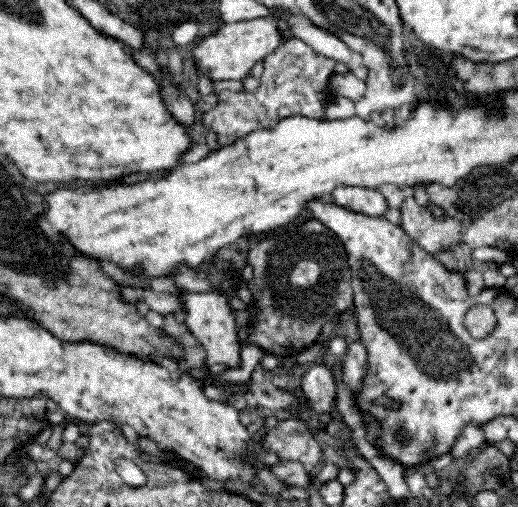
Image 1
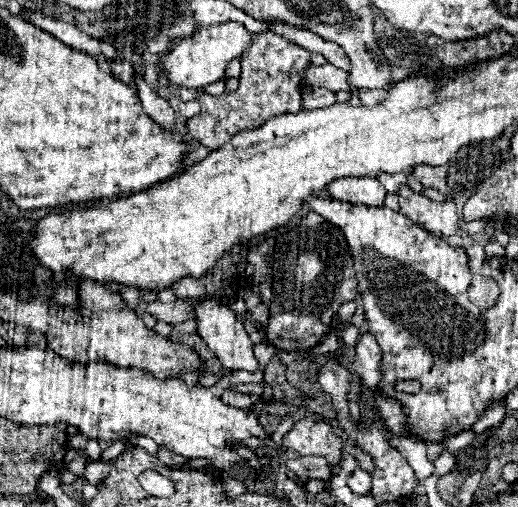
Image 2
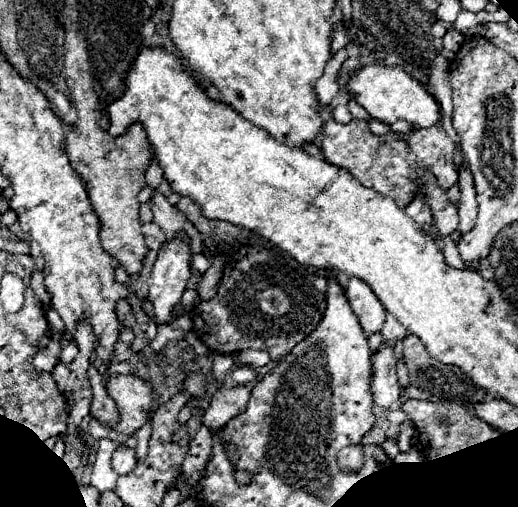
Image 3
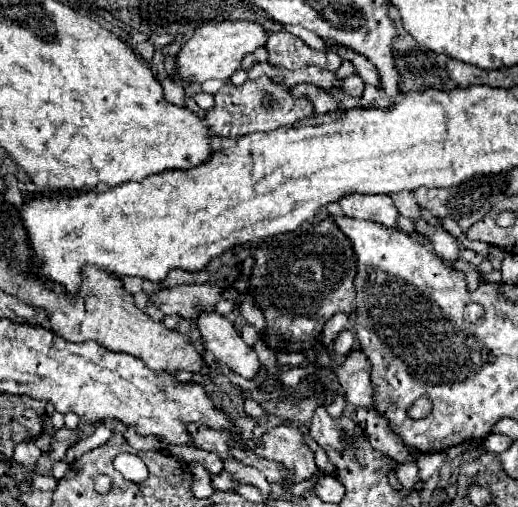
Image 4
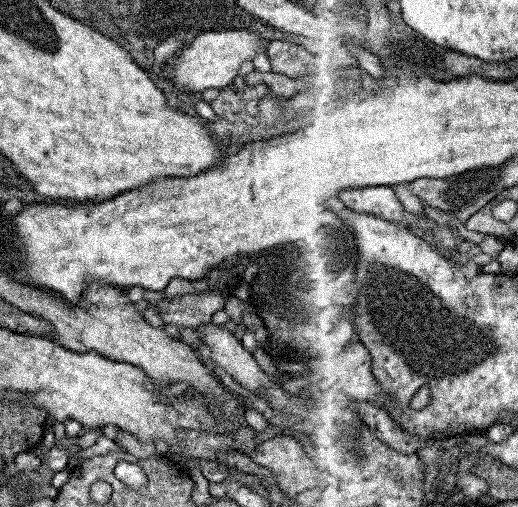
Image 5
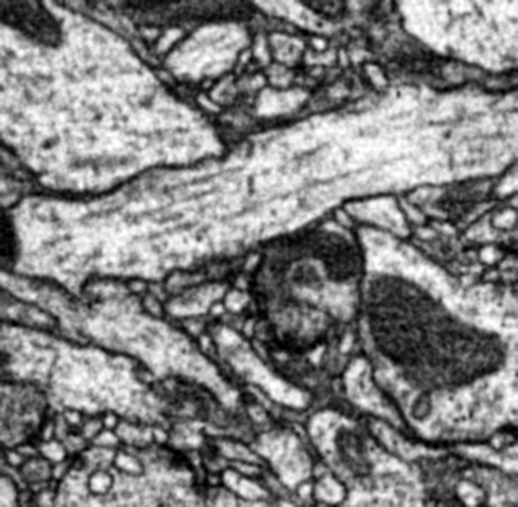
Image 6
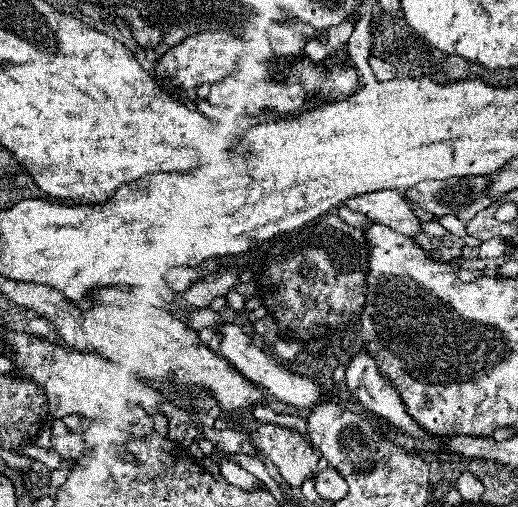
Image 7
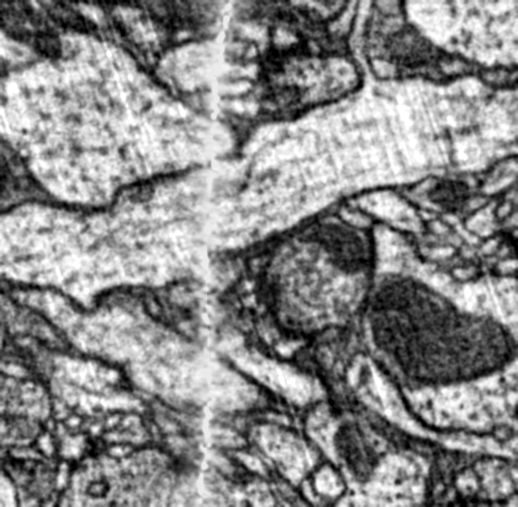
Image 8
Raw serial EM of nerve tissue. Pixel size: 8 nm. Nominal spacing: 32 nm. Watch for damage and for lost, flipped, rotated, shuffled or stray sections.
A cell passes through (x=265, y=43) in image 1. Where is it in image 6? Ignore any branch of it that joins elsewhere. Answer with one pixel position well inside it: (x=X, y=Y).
(x=212, y=50)

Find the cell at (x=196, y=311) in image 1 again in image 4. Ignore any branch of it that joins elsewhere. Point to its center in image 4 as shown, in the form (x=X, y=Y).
(x=218, y=335)

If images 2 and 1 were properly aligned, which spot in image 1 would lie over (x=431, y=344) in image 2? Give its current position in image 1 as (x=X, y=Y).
(x=419, y=364)

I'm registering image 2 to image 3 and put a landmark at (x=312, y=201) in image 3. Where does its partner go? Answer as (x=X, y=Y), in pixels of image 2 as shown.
(x=244, y=180)

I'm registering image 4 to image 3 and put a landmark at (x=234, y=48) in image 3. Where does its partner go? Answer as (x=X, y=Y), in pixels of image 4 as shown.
(x=85, y=141)

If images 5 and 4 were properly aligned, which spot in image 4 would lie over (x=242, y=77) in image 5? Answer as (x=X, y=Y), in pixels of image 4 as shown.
(x=242, y=68)

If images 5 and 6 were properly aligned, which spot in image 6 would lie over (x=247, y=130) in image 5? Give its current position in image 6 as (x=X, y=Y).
(x=247, y=121)

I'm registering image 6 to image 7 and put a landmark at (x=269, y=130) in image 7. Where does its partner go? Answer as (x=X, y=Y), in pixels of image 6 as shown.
(x=267, y=136)

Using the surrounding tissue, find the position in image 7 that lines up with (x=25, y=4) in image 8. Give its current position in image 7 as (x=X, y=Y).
(x=24, y=2)

